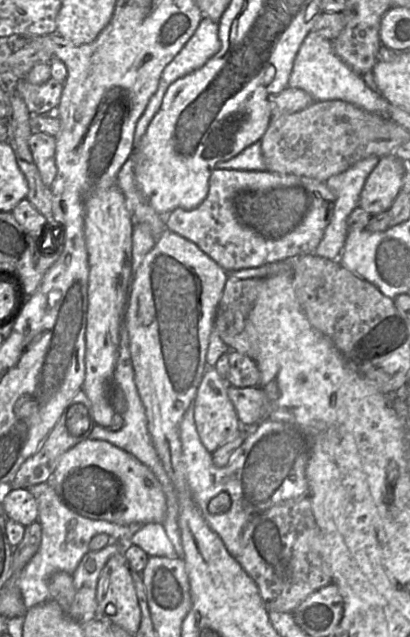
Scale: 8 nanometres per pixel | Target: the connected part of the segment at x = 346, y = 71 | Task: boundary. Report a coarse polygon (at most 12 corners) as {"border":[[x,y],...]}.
{"border":[[312,30],[288,87],[387,116],[390,103]]}

